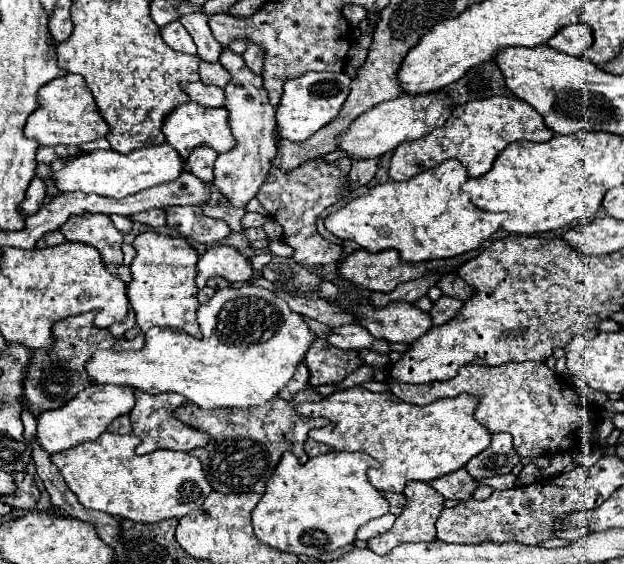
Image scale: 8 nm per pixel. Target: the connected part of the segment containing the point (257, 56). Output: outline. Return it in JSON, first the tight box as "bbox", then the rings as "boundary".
{"bbox":[242,44,264,74],"boundary":[[[248,44],[246,52],[242,54],[242,58],[246,60],[248,68],[254,74],[262,74],[262,64],[264,64],[264,50],[258,44]]]}

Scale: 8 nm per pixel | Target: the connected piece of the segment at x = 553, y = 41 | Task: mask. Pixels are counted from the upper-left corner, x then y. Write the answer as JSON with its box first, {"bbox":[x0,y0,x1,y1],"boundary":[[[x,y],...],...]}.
{"bbox":[546,22,592,56],"boundary":[[[582,22],[570,24],[570,26],[564,26],[562,30],[558,30],[546,44],[558,52],[582,56],[586,52],[586,48],[592,44],[592,32]]]}

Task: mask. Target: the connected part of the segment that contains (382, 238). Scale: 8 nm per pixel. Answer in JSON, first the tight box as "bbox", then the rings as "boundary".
{"bbox":[324,160,504,262],"boundary":[[[444,160],[432,170],[420,172],[406,182],[384,182],[368,194],[348,202],[344,208],[326,216],[324,226],[334,236],[352,240],[368,252],[394,248],[404,262],[426,262],[454,258],[480,248],[502,224],[504,214],[484,212],[470,198],[460,198],[460,186],[468,180],[466,168],[458,160]]]}

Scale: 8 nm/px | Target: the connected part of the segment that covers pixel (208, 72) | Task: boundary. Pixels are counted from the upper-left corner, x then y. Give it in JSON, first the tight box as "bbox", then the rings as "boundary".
{"bbox":[200,62,230,88],"boundary":[[[200,62],[200,80],[204,84],[214,84],[218,88],[224,88],[230,82],[230,74],[220,62],[216,62],[216,64]]]}

